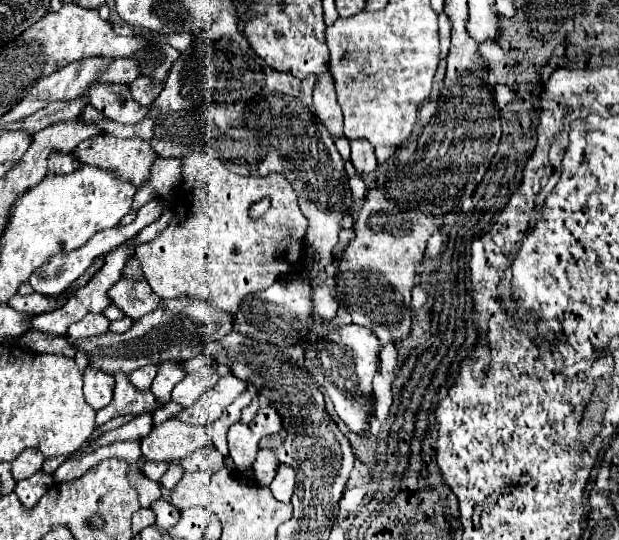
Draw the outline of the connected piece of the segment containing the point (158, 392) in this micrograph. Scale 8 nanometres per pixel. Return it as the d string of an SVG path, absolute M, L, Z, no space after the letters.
M161 362L157 376L151 384L151 392L157 396L159 402L169 402L171 400L171 390L175 388L177 382L185 378L185 368L181 362Z

